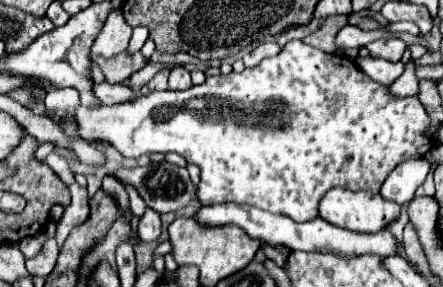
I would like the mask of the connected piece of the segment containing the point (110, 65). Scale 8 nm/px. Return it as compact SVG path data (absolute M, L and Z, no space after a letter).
M123 52L123 54L119 54L119 56L113 56L113 60L103 60L103 58L101 58L101 62L97 62L97 64L99 64L99 68L103 70L105 78L107 78L111 84L115 84L115 82L127 80L135 70L143 68L143 66L145 66L145 58L141 56L141 52L137 52L137 54L133 54L133 56L129 56L127 52Z

